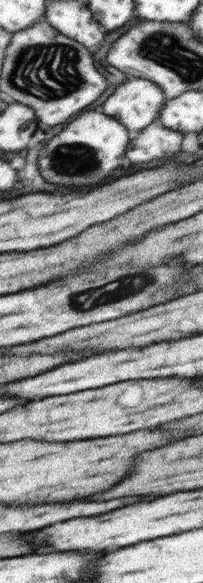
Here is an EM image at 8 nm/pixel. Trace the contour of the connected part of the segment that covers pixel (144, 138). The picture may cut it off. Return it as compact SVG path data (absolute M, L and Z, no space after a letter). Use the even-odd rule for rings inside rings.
M158 120L145 127L142 131L131 133L132 143L127 156L133 163L152 163L162 161L161 157L170 157L181 151L183 133L168 129ZM158 157L158 159L154 159Z

